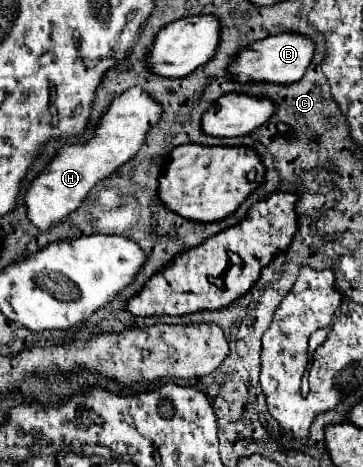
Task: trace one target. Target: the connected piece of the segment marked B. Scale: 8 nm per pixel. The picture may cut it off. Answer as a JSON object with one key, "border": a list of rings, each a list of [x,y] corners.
{"border":[[[282,32],[270,38],[264,38],[262,42],[254,42],[238,58],[230,64],[232,78],[240,82],[278,82],[278,84],[292,84],[302,78],[302,74],[308,70],[312,58],[314,58],[316,44],[312,38],[302,36],[300,32]]]}

